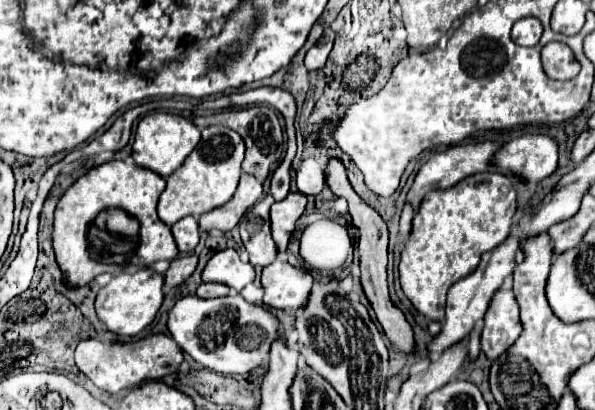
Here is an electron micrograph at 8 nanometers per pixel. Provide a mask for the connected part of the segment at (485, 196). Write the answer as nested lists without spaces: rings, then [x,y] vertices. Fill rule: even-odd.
[[[477,173],[445,191],[431,191],[413,219],[413,231],[401,251],[399,281],[413,307],[429,321],[443,323],[449,287],[479,265],[479,255],[497,247],[511,231],[517,209],[513,179],[503,173]]]

